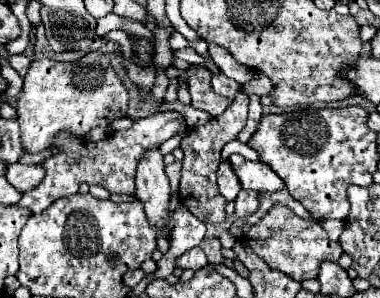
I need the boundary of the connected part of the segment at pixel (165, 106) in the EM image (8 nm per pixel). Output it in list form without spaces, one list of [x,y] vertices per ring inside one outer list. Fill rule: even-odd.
[[[178,100],[171,103],[166,103],[163,101],[157,109],[157,113],[173,110],[180,112],[180,114],[184,116],[187,126],[191,128],[205,124],[211,118],[208,113],[197,110],[191,105],[184,105]]]

